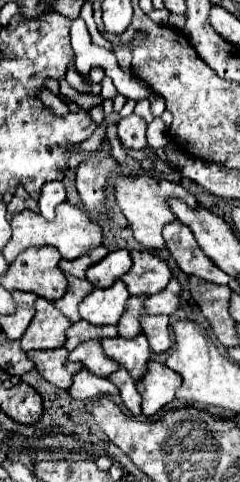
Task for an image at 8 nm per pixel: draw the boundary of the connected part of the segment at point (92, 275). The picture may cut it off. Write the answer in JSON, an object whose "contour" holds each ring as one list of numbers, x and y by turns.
{"contour":[[117,249,117,251,111,251,99,263,95,263,93,267,89,267,87,281,93,283,93,287,105,289,105,287,111,287,129,269,131,269,129,251,127,249]]}

